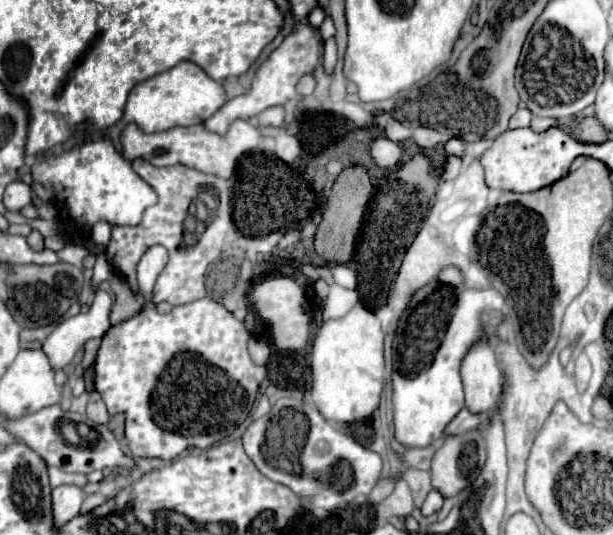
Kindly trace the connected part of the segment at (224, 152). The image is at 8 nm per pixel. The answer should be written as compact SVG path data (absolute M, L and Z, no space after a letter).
M127 124L121 132L121 144L123 144L123 156L127 156L129 160L143 158L155 166L185 164L199 172L215 172L215 176L223 176L223 178L231 178L233 168L237 166L237 158L231 156L225 144L225 138L215 132L207 132L203 124L189 126L189 128L177 126L177 128L155 132L155 134L145 134L135 124Z

